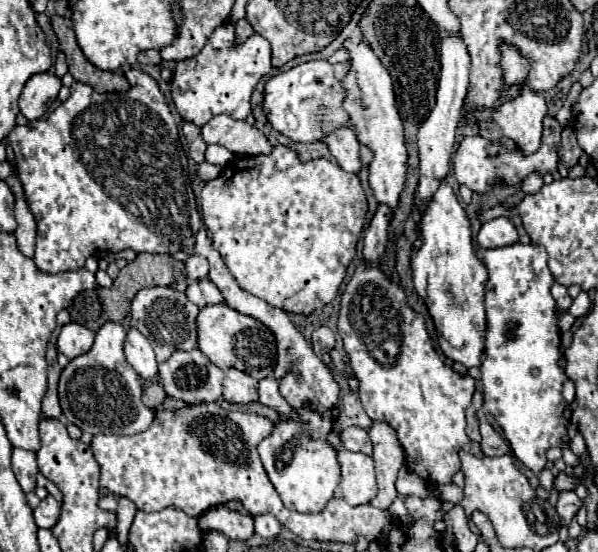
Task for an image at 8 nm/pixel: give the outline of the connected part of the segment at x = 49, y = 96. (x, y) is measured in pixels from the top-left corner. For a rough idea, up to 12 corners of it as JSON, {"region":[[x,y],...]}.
{"region":[[37,73],[19,97],[19,109],[35,121],[57,99],[61,79]]}

